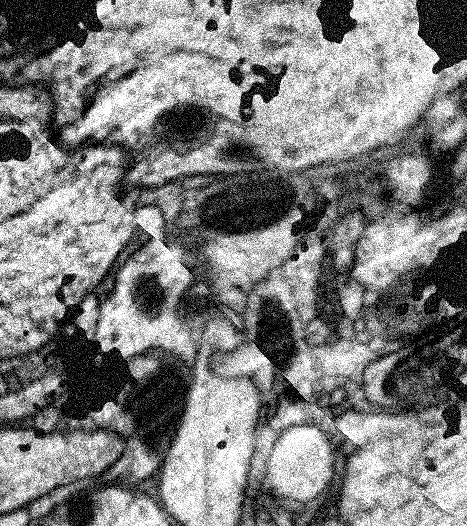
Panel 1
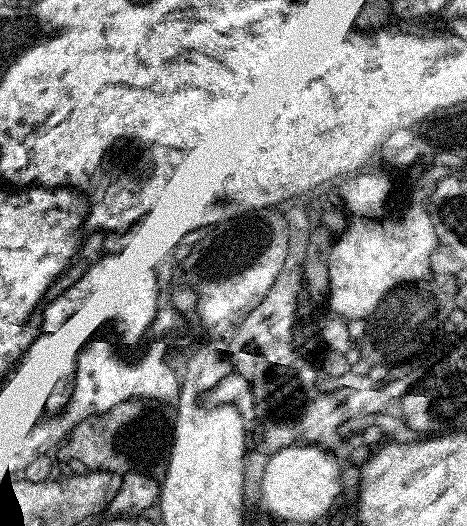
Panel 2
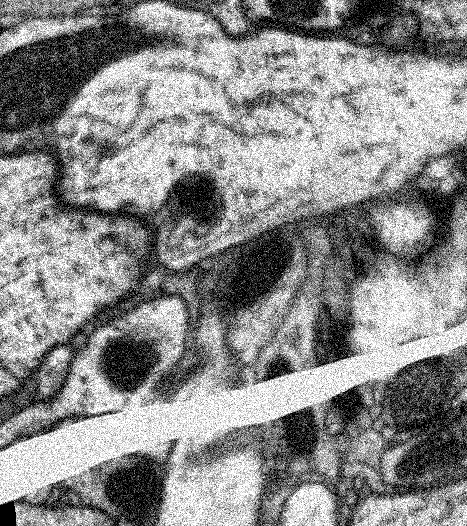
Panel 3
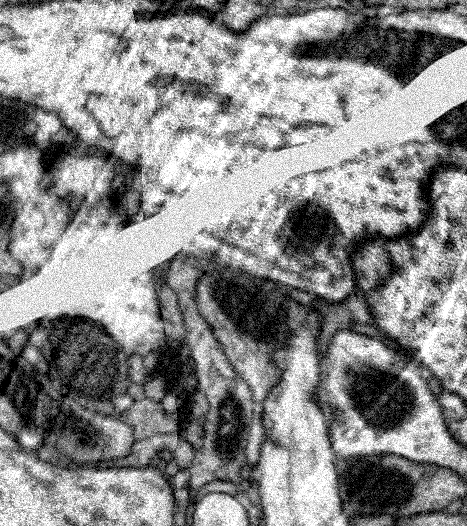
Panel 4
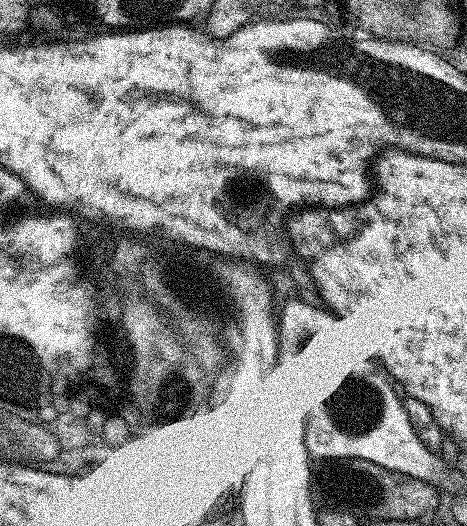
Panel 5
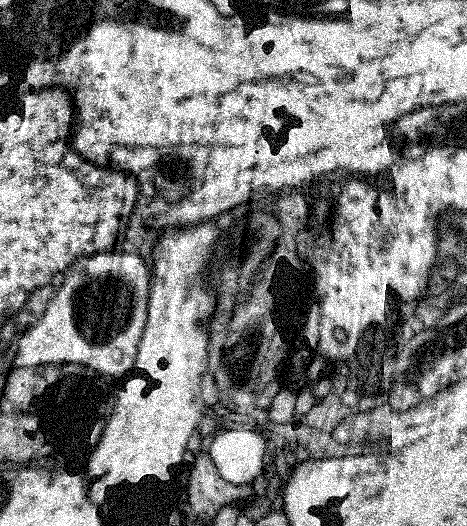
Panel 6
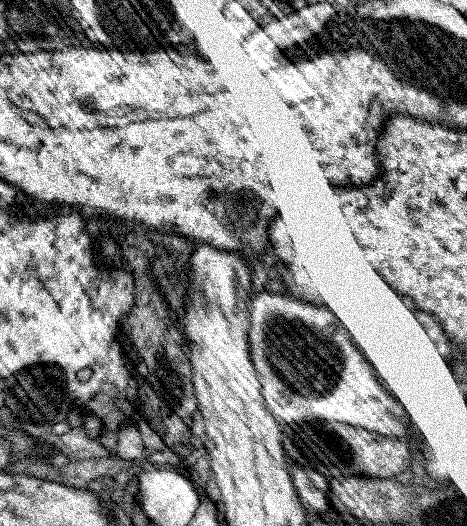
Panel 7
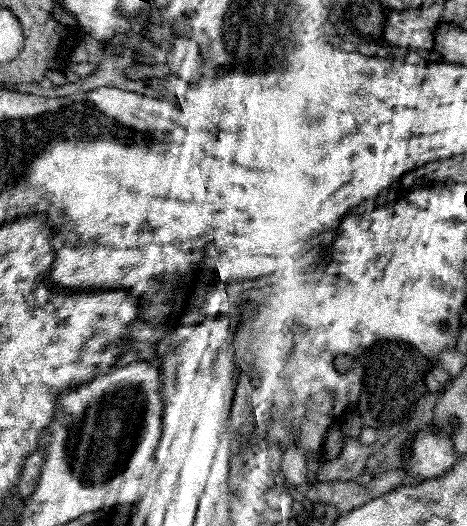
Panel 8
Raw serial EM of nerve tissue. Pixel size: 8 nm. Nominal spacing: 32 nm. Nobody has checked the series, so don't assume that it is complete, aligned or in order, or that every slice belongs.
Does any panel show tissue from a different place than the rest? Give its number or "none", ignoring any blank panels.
none

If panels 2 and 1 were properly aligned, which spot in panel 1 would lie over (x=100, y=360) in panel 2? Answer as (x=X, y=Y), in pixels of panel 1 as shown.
(x=121, y=309)

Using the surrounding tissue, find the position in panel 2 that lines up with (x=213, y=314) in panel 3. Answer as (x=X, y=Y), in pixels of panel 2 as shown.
(x=184, y=280)

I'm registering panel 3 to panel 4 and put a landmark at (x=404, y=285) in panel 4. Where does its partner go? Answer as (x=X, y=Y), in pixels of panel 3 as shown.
(x=102, y=250)

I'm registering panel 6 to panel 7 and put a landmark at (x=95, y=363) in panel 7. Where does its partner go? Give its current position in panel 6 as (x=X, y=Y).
(x=332, y=321)

